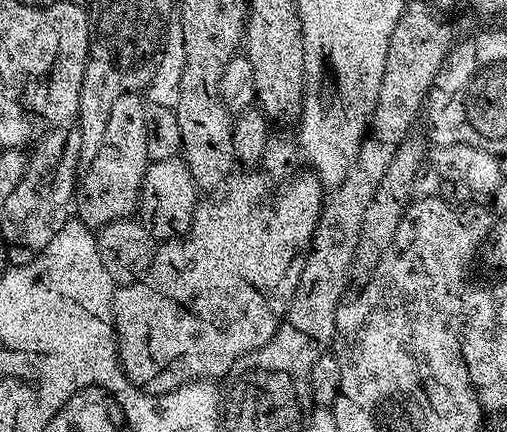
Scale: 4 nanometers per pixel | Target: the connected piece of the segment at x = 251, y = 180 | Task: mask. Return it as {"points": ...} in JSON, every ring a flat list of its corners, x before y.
{"points":[[237,170,230,175,227,181,229,193,226,196,221,196,218,200,205,198,198,203,197,209,193,212,193,223,190,224,188,232,174,236,171,240,160,241,156,245,153,261,150,262,149,268,145,272,141,273,130,284,114,287,113,328,117,332,117,357,121,359,125,376,132,384,139,386,139,390,162,396,165,392,175,390,184,384,191,384,195,380,224,377,239,357,245,356,251,350,267,343,275,334,275,330,279,330,281,319,287,314,291,298,299,286,299,274,303,274,305,259,309,249,313,246,313,235,323,209,323,196,321,200,323,185,320,178,312,170,298,171,277,183,266,176,264,171,241,171,245,172]]}

